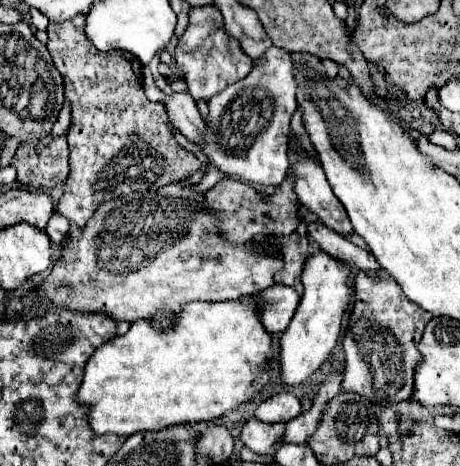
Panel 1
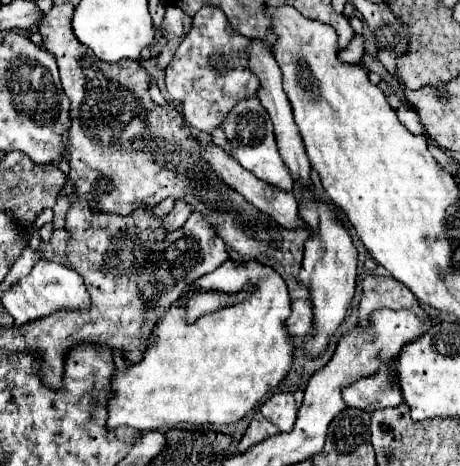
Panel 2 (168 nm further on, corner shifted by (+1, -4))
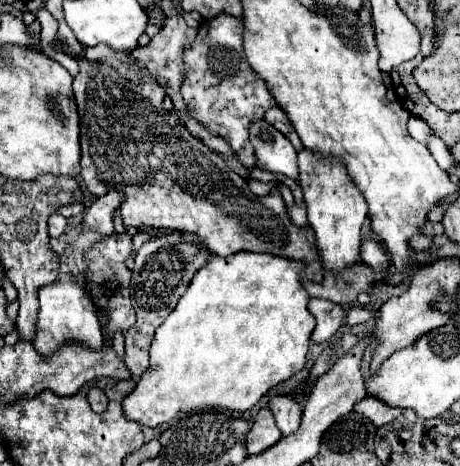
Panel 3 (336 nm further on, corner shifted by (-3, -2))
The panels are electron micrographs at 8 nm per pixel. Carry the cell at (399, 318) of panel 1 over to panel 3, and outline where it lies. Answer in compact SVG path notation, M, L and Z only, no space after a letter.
M366 396L364 400L358 400L354 404L354 412L368 416L376 426L382 426L386 422L396 420L402 414L402 408L392 408L388 404L382 404L382 400L376 396Z

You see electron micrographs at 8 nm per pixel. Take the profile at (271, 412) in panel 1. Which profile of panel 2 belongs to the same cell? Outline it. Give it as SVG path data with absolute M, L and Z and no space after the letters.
M282 392L282 394L274 394L272 398L268 398L262 404L260 412L268 422L278 426L280 432L290 432L296 422L298 406L296 406L294 396L290 392Z

